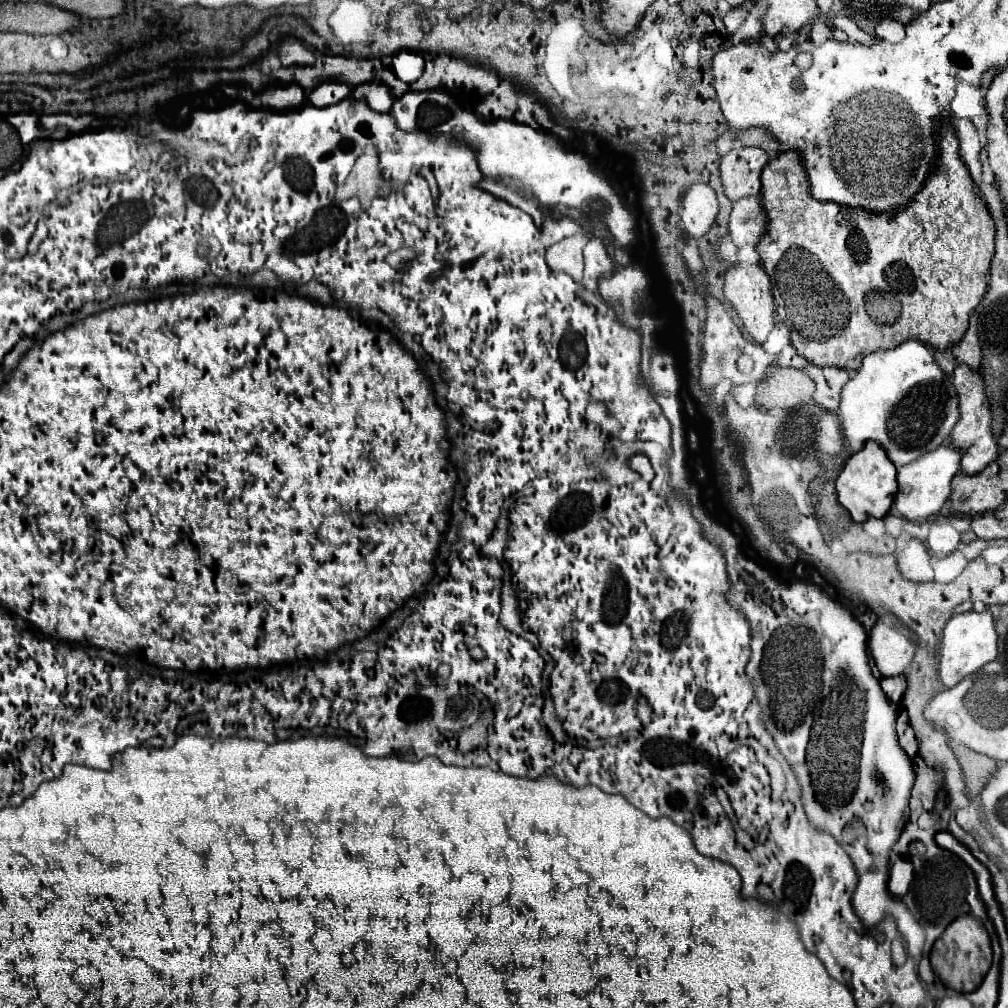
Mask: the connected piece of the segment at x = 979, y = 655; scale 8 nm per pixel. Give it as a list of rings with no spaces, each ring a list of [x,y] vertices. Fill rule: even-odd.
[[[990,610],[984,612],[966,612],[966,614],[954,614],[942,634],[940,650],[938,650],[938,660],[940,660],[940,682],[946,688],[952,688],[958,684],[964,676],[974,674],[980,670],[984,664],[996,660],[998,656],[998,632],[994,626],[994,616]]]

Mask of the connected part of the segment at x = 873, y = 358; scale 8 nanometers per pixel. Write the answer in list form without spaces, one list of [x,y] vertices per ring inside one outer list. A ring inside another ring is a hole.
[[[906,340],[896,348],[868,354],[860,370],[842,388],[838,414],[848,450],[860,452],[868,440],[876,440],[888,452],[894,466],[910,464],[944,444],[960,420],[952,376],[942,372],[926,344],[918,340]]]

